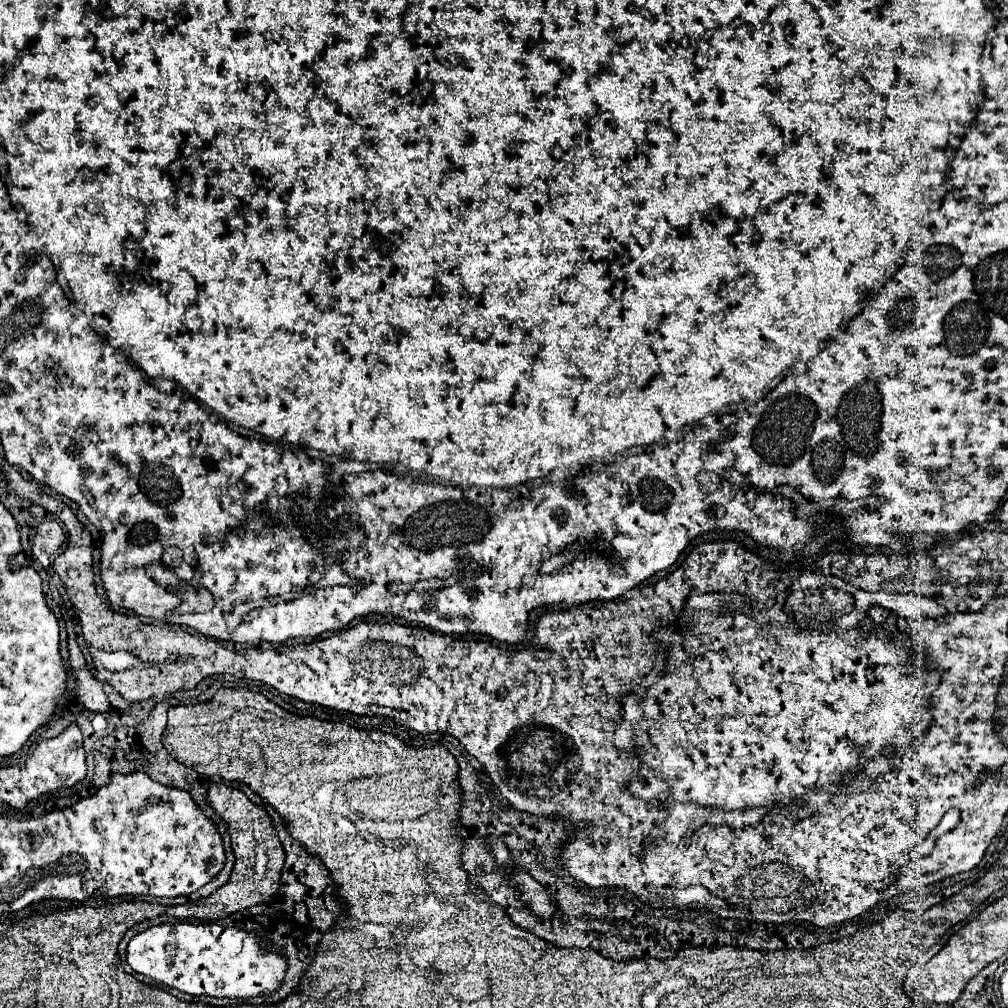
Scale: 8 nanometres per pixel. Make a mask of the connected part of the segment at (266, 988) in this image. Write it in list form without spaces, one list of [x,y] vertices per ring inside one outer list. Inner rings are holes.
[[[184,921],[174,924],[164,923],[151,926],[129,940],[127,946],[127,962],[129,966],[155,982],[161,982],[169,988],[187,992],[191,996],[217,996],[217,998],[253,998],[259,994],[271,994],[285,976],[285,956],[279,954],[273,946],[269,948],[261,942],[255,934],[247,934],[235,926],[221,926],[219,924],[194,925]]]

